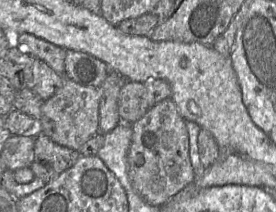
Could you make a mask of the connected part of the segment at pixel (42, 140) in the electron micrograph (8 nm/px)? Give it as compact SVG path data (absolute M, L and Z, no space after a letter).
M38 132L31 169L35 177L48 183L71 168L80 152L55 143L43 132Z

